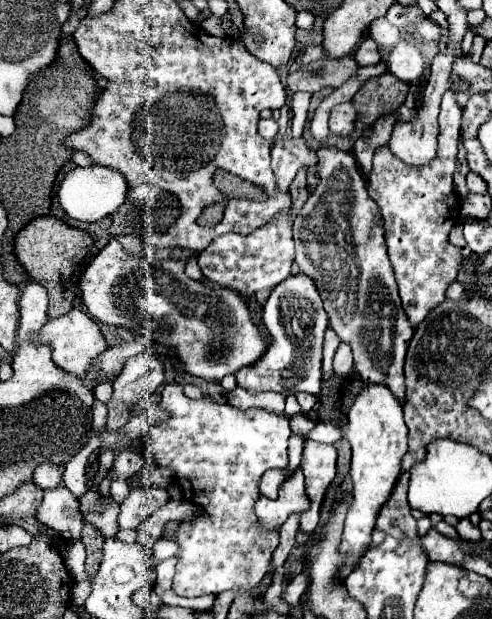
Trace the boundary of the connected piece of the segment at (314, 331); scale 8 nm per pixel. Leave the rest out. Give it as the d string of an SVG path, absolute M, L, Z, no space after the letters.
M305 274L289 276L277 290L271 292L269 300L263 306L263 324L269 332L269 342L263 356L243 366L235 372L237 384L251 394L261 392L279 392L279 394L297 394L311 392L317 398L321 396L321 350L323 350L323 332L329 326L329 318L323 310L321 296L311 278Z

